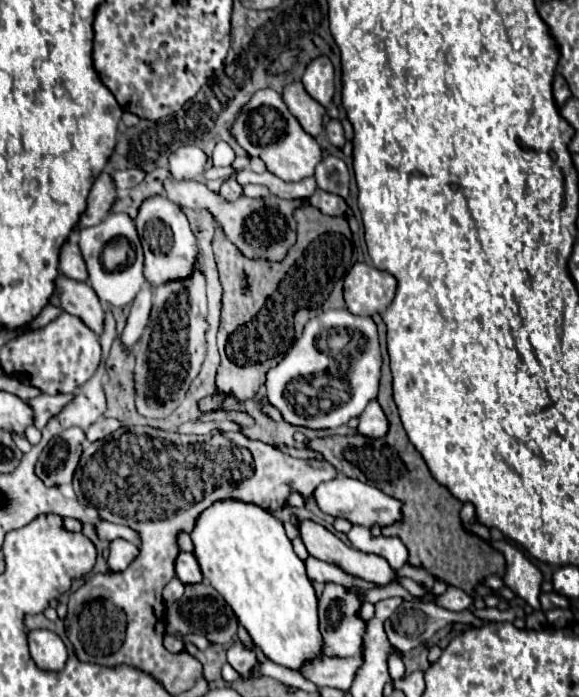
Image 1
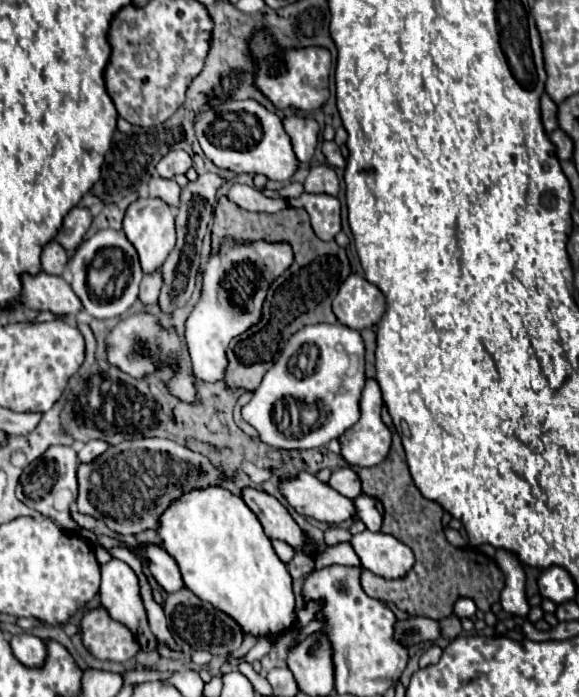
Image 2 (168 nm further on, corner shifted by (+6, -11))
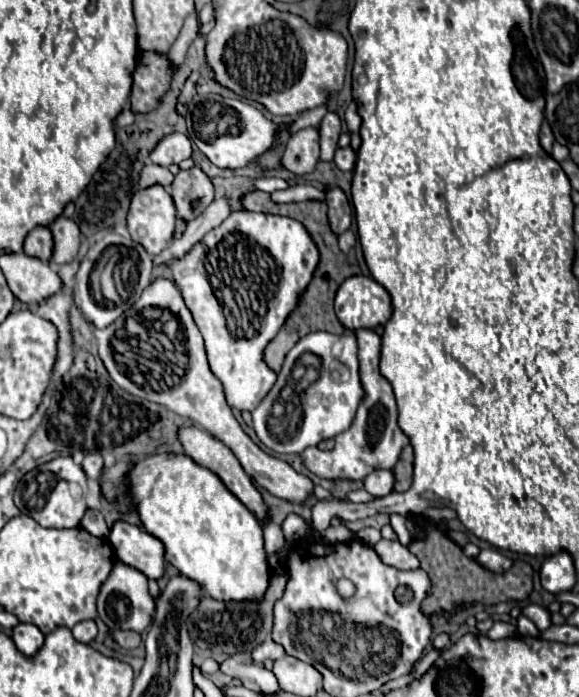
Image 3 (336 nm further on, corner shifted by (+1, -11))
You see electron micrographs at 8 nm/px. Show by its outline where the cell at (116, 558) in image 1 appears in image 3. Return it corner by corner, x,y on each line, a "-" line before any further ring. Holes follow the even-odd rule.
117,561
111,575
101,585
97,609
99,617
109,629
131,629
137,633
147,631
155,613
155,601
147,591
147,577
141,571
135,571
133,567
127,567
125,563

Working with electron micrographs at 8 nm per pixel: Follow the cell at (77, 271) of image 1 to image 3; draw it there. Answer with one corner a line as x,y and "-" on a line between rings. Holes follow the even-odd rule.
37,227
33,229
27,239
25,239
25,255
37,257
41,261
49,261
53,255
53,235
47,227

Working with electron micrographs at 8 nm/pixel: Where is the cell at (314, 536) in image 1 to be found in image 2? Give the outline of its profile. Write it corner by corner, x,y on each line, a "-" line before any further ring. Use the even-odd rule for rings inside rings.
246,487
242,489
242,499
254,511
260,525
264,527
264,533
270,539
282,539
290,543
296,551
304,547
306,541
304,531
296,525
288,509
276,497
268,495
266,491
256,491
252,487

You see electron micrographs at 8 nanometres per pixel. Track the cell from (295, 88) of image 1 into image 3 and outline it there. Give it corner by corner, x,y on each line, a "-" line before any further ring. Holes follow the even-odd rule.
305,127
293,133
281,157
283,167
295,175
301,175
313,171
317,161
319,161
319,131
315,127

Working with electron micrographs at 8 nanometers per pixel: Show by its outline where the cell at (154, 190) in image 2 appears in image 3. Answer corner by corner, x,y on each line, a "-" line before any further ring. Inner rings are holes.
145,165
143,175
141,175
141,187
153,187
153,185
163,185
165,189
171,189
173,175
169,169
159,167
159,165

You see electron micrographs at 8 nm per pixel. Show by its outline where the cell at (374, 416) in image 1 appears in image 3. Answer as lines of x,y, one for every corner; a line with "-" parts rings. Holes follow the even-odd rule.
359,329
355,331
355,335
359,343
359,375
365,389
365,397
357,409
355,423
335,437
335,447
331,451
321,451
313,447
303,451
303,463
307,465
307,469
327,479
361,481
367,473
375,469
391,469
397,463
401,449
409,443
407,435
397,425
397,405
393,389
389,381
379,373
381,337
371,329

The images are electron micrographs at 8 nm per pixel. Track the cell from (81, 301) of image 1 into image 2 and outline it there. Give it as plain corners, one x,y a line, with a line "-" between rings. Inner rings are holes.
44,271
34,277
22,275
18,303
32,311
52,311
56,315
66,315
68,319
74,319
76,313
82,311
82,303
66,279
58,275
46,275

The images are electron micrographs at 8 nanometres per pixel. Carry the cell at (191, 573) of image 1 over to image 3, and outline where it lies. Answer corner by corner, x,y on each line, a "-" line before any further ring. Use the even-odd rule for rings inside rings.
117,521
111,527
109,543
117,549
115,555
119,561
135,567
149,579
161,579
167,573
163,543
137,525

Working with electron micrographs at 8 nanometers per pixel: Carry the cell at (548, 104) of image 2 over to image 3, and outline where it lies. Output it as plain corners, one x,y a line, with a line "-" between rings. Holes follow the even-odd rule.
545,121
542,123
540,130
540,143
545,151
549,151
551,153
551,145
553,145
553,141
555,141
555,137
553,137
553,131
551,131
551,127
549,127
549,123

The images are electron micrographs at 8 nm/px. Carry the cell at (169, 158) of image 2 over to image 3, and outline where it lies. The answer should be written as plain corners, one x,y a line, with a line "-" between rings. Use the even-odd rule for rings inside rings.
181,133
167,135
167,139
159,141
159,147
151,151
151,161
161,167
179,165
183,159
189,159
189,157
191,157
191,141
187,139
187,135
181,135

